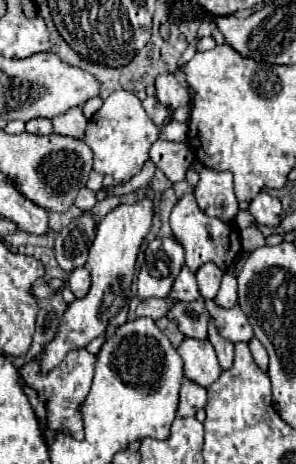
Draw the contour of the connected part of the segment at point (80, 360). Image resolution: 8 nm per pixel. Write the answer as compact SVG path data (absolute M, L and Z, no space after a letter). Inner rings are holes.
M78 349L78 351L70 351L70 355L50 373L40 375L38 373L38 359L26 363L20 369L20 375L24 377L24 381L38 393L38 397L46 403L48 409L48 427L58 433L58 431L66 431L76 439L82 439L84 431L82 431L82 417L80 417L80 405L88 395L90 383L92 383L92 375L94 375L94 363L96 363L96 355L88 353L86 349Z

